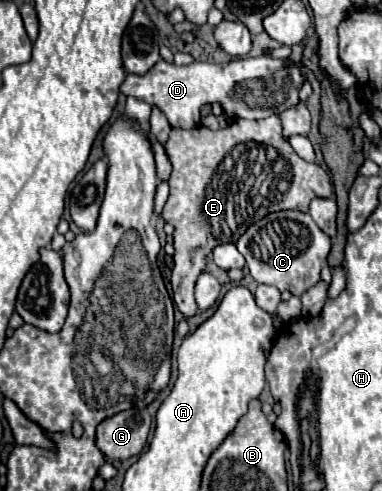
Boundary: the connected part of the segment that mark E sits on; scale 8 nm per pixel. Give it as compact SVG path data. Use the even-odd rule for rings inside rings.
M274 114L270 118L264 118L264 120L238 120L238 124L228 124L226 128L220 128L220 130L210 130L210 128L204 128L204 126L198 126L198 128L192 128L192 130L180 130L180 128L172 128L170 130L170 140L166 142L166 152L168 152L168 158L172 162L172 174L170 174L170 196L164 204L164 210L162 210L162 216L166 222L170 222L176 232L174 232L174 268L172 268L170 284L172 287L172 300L176 304L176 308L184 314L184 318L190 318L196 314L198 306L194 302L194 284L196 284L196 278L200 276L200 272L204 272L204 266L206 266L206 254L212 252L214 246L218 244L226 244L226 242L236 242L250 224L262 220L264 216L272 214L272 212L280 212L280 210L300 210L300 212L308 212L308 204L312 198L332 198L332 180L330 176L326 174L326 170L322 166L318 166L316 162L306 162L302 160L298 154L294 154L292 146L284 140L282 136L282 122L280 118Z

